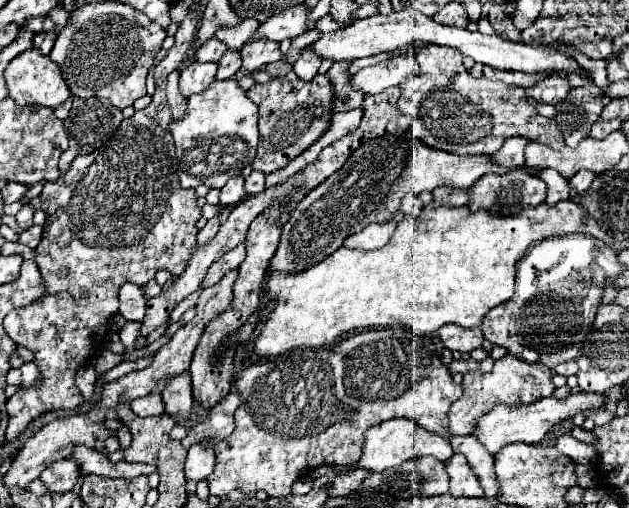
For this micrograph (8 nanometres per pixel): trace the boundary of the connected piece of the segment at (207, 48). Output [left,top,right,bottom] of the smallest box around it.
[196,39,228,61]

